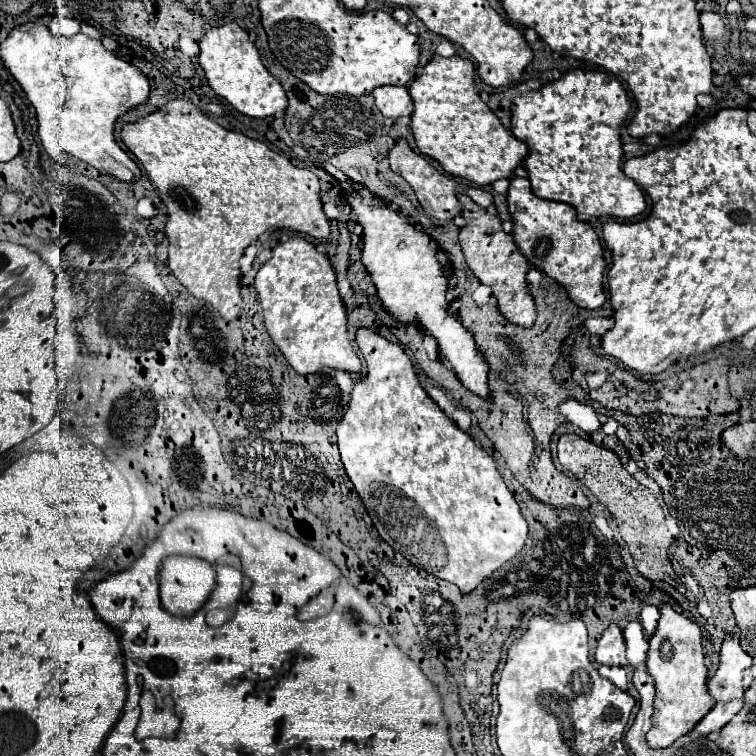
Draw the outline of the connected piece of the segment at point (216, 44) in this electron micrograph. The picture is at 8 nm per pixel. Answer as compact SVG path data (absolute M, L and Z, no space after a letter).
M236 22L210 28L198 44L200 44L198 62L206 72L210 88L218 96L228 100L238 112L252 118L266 118L286 110L288 98L282 84L266 70L254 42L250 42L248 34Z

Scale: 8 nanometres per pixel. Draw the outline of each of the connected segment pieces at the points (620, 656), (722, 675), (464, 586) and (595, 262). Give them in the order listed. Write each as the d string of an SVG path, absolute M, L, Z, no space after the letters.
M610 624L596 646L596 662L606 666L626 666L626 642L622 630L616 624Z
M728 634L724 644L722 644L722 650L720 650L720 666L716 670L716 674L710 678L708 682L708 692L710 696L716 700L716 704L712 706L712 710L698 722L698 730L702 732L702 736L710 734L710 732L716 732L722 728L722 724L726 724L742 706L742 694L744 694L744 686L742 686L742 672L746 668L752 666L752 658L740 648L740 642L738 642L738 636L732 636Z
M358 328L356 344L362 350L362 356L366 360L366 376L356 382L356 386L352 390L352 398L350 398L348 410L346 410L346 414L340 420L338 430L336 430L338 448L340 448L340 456L342 456L342 464L346 468L346 474L350 478L350 482L354 484L360 500L364 502L364 506L368 510L368 516L374 522L374 526L376 526L376 530L378 530L382 540L386 540L396 552L400 552L414 566L418 566L418 568L422 568L422 570L446 580L446 582L456 584L464 594L472 592L484 578L488 578L494 570L498 570L502 564L506 564L510 558L514 558L520 552L520 548L524 546L526 534L528 534L528 526L526 526L526 520L524 520L524 516L520 512L520 506L514 500L512 492L506 488L506 484L504 484L504 480L502 480L502 476L500 476L500 472L496 468L494 458L482 446L478 446L478 442L468 432L460 430L454 424L454 420L450 420L438 408L438 404L426 394L426 390L418 382L418 376L414 372L412 360L406 356L406 352L398 344L388 342L386 338L382 338L380 334L372 332L370 328Z
M512 178L508 186L508 210L514 222L514 242L532 266L546 272L558 284L564 284L570 298L582 308L598 308L604 304L604 248L594 228L576 218L576 208L552 200L540 200L530 190L528 178Z

